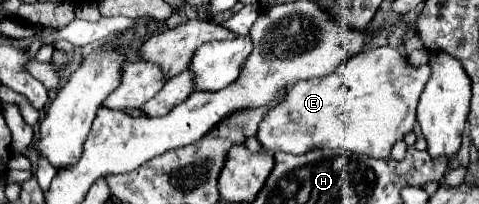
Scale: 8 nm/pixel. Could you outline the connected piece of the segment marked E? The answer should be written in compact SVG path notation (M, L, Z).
M376 47L362 51L346 63L340 63L334 73L322 77L322 79L308 79L302 83L296 83L288 95L286 101L268 111L264 121L258 129L258 141L262 143L266 153L292 153L302 155L306 151L318 149L318 147L330 147L330 149L344 149L368 157L388 157L394 143L404 141L404 137L414 131L416 125L416 105L420 99L420 93L430 77L430 67L414 67L408 63L408 59L394 47Z

